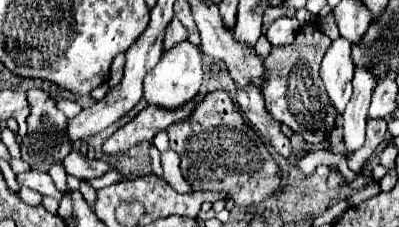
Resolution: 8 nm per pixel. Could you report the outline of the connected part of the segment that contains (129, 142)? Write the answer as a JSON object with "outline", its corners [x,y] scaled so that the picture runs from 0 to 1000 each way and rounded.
{"outline":[[[476,441],[471,458],[461,458],[461,476],[446,476],[441,493],[411,493],[411,476],[371,467],[261,634],[261,670],[291,678],[341,643],[356,617],[376,626],[401,573],[416,573],[426,546],[441,546],[441,529],[471,529],[481,476],[491,476],[486,441]]]}

